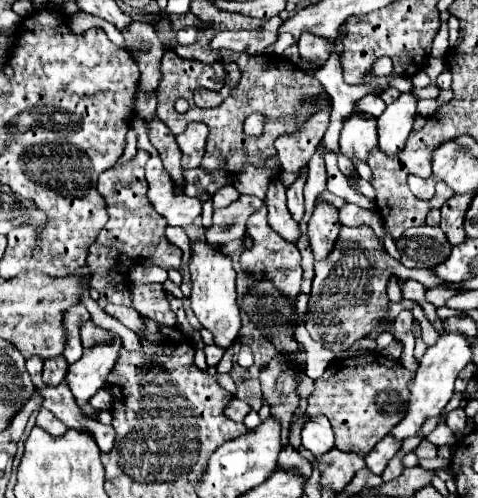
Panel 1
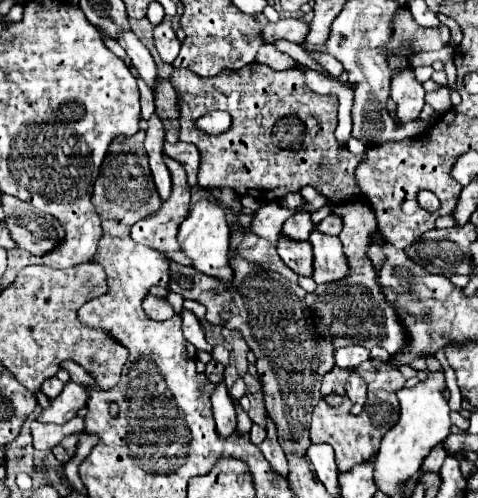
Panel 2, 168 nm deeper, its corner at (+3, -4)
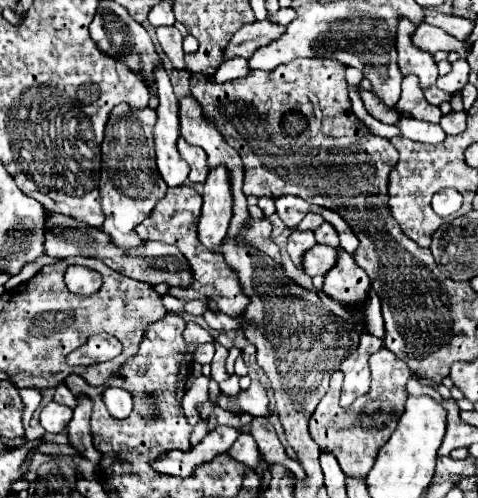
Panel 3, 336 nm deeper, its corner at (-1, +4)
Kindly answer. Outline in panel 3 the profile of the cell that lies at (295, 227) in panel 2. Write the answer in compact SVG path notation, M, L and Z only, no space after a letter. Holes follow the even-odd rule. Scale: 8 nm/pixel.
M292 230L290 238L288 238L288 254L292 258L292 262L296 264L296 268L302 270L302 256L316 244L314 232L298 232Z

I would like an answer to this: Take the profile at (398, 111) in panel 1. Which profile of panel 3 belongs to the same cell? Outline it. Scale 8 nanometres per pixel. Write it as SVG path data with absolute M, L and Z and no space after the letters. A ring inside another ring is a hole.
M400 16L398 34L396 34L396 50L398 50L398 66L402 74L416 74L420 78L420 88L428 88L438 78L438 66L430 52L420 50L412 42L412 34L416 32L416 24Z

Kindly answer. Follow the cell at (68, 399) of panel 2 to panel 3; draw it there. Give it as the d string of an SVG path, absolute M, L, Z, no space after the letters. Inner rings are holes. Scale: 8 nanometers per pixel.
M48 402L40 414L40 424L50 434L60 434L70 420L72 420L72 410L56 402Z

